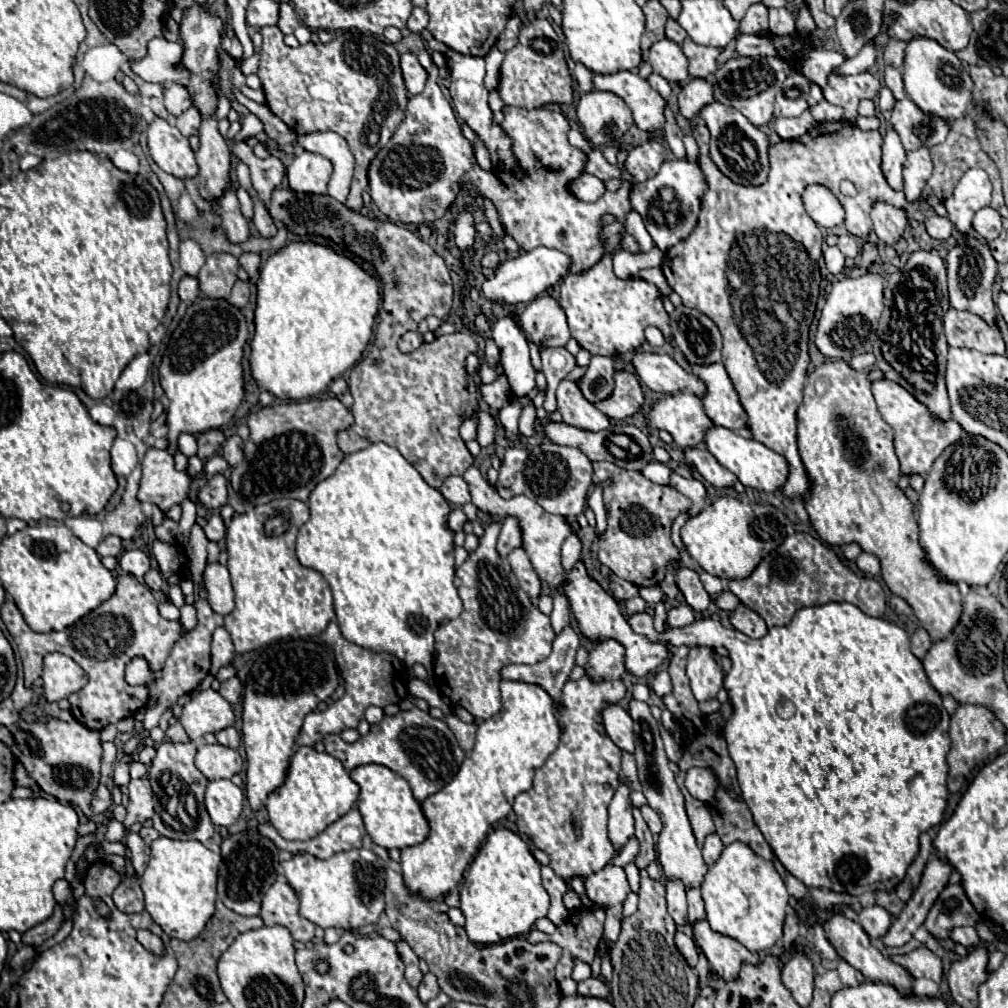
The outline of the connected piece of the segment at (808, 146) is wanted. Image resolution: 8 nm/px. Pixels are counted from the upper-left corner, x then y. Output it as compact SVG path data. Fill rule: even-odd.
M848 120L822 122L812 128L808 134L796 140L780 140L770 146L770 176L760 186L742 186L734 184L728 176L718 172L718 166L710 162L708 156L708 128L704 122L694 126L694 138L700 146L698 164L706 176L708 190L702 196L702 210L698 226L690 238L672 246L664 260L662 272L668 280L668 286L682 298L682 304L694 310L704 312L722 332L722 364L730 374L730 380L740 396L740 402L748 414L750 432L758 442L770 450L782 454L790 464L790 476L784 484L788 496L804 496L810 488L808 476L804 472L802 460L796 446L796 410L802 404L802 388L806 380L806 370L810 364L808 358L808 330L814 318L818 288L820 288L820 270L818 262L822 258L822 234L816 222L808 216L802 204L802 192L810 184L822 184L832 190L846 210L846 230L862 240L868 240L872 234L870 212L876 202L886 202L894 208L906 210L910 202L904 196L904 190L896 192L886 182L880 170L880 146L882 136L878 130L864 132ZM848 180L856 188L856 196L840 194L840 182Z

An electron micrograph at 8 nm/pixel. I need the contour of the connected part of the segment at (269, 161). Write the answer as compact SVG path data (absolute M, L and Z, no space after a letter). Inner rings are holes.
M230 140L232 144L232 152L236 152L236 156L248 164L250 168L250 176L252 176L252 186L254 190L258 192L258 196L266 202L270 202L270 194L272 190L282 182L284 174L286 174L286 168L284 164L280 164L278 158L274 156L268 156L264 160L256 158L252 148L248 144L236 144L238 140Z

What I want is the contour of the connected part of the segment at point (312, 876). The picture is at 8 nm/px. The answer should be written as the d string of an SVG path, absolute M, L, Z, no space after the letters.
M352 848L328 860L318 860L312 854L296 854L288 862L282 862L282 868L290 886L300 896L300 914L320 928L356 930L366 924L376 924L386 908L386 868L372 850Z

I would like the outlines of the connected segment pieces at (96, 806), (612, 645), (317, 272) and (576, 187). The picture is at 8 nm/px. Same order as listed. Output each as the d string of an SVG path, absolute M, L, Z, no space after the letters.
M100 786L100 788L96 790L94 798L92 798L92 812L94 812L94 814L102 814L102 812L110 810L112 804L114 804L114 802L112 802L112 798L110 798L108 788L106 788L106 786Z
M604 640L596 644L590 652L586 674L592 678L620 678L626 672L624 668L624 646L616 640Z
M296 240L274 252L258 280L254 312L256 332L250 342L250 366L254 380L282 400L302 400L326 390L326 386L350 370L366 350L374 318L380 306L380 280L364 272L352 258L338 254L326 244Z
M582 174L578 176L572 184L570 184L570 192L584 202L596 202L598 200L598 178L590 176L590 174Z

